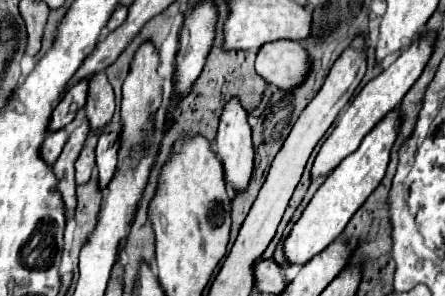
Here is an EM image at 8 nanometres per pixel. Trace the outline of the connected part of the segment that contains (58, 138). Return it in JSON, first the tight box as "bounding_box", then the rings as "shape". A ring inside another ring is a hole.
{"bounding_box":[41,129,69,165],"shape":[[[59,129],[59,131],[49,133],[47,139],[43,141],[43,145],[41,145],[41,155],[43,155],[43,159],[45,159],[49,165],[53,165],[53,163],[59,159],[59,155],[61,155],[65,143],[67,143],[67,137],[69,137],[69,131],[67,131],[67,129]]]}

